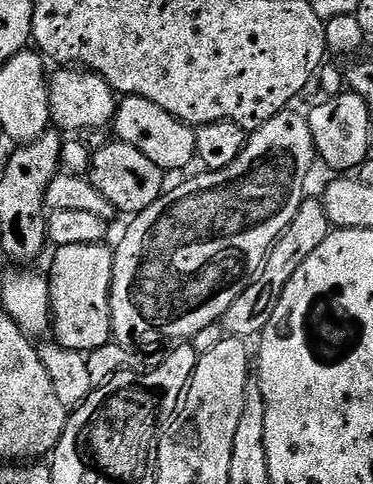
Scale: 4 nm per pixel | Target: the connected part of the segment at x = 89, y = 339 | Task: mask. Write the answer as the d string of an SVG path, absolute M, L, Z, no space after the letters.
M100 242L68 244L53 251L54 263L48 273L52 334L64 349L89 352L111 345L114 329L110 285L114 275L114 250L108 247Z

